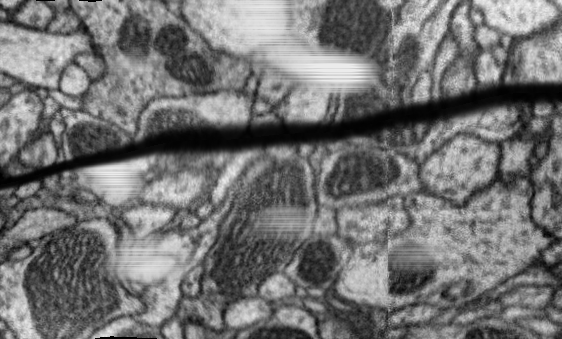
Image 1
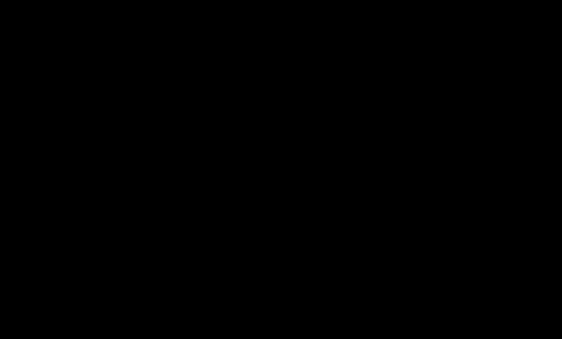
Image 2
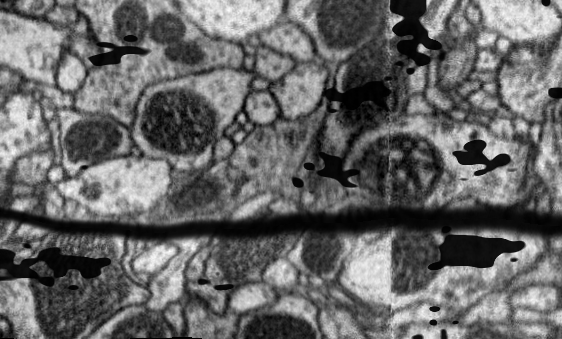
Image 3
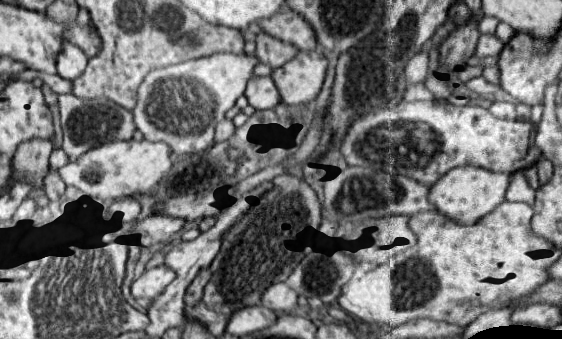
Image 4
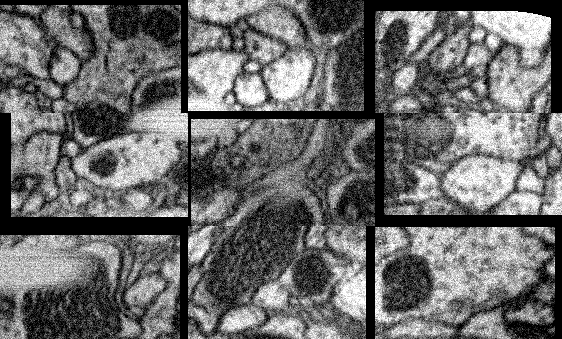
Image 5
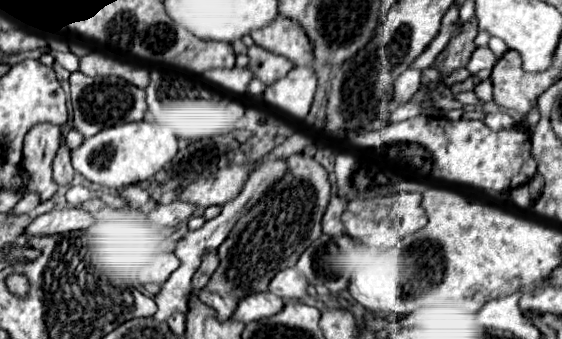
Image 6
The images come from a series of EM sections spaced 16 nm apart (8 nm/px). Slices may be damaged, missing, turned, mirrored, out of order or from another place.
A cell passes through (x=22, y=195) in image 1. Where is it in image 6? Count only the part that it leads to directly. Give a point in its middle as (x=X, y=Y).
(x=28, y=203)

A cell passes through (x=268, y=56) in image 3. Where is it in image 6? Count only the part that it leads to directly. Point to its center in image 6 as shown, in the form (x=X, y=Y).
(x=266, y=66)

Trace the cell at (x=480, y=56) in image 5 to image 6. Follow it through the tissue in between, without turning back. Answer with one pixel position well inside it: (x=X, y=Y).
(x=483, y=59)

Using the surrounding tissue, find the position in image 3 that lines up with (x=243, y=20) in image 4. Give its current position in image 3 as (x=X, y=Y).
(x=242, y=33)

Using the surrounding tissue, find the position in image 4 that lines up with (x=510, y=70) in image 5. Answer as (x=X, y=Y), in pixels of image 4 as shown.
(x=521, y=60)

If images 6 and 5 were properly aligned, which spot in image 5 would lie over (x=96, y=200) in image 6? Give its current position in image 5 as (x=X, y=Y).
(x=100, y=203)

